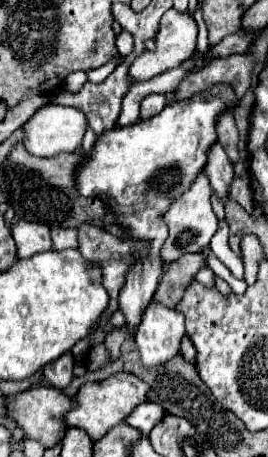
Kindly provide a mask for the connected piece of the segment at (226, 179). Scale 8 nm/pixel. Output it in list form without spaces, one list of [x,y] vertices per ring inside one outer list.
[[[214,143],[210,147],[208,159],[204,165],[204,173],[206,173],[212,189],[216,189],[220,199],[224,195],[228,195],[228,185],[234,179],[234,171],[232,171],[232,161],[228,159],[228,155],[224,153],[220,143]]]

